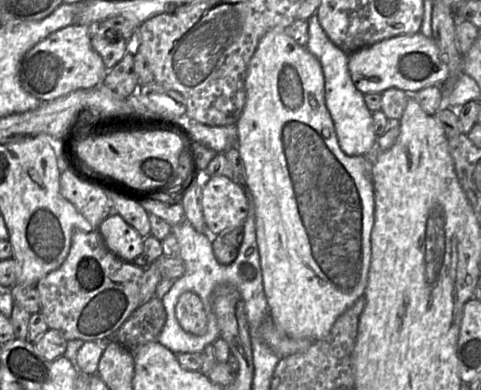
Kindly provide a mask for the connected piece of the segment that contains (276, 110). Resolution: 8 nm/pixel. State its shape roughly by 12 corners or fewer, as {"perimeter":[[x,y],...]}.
{"perimeter":[[318,59],[247,68],[237,148],[268,315],[315,342],[364,297],[375,202]]}

